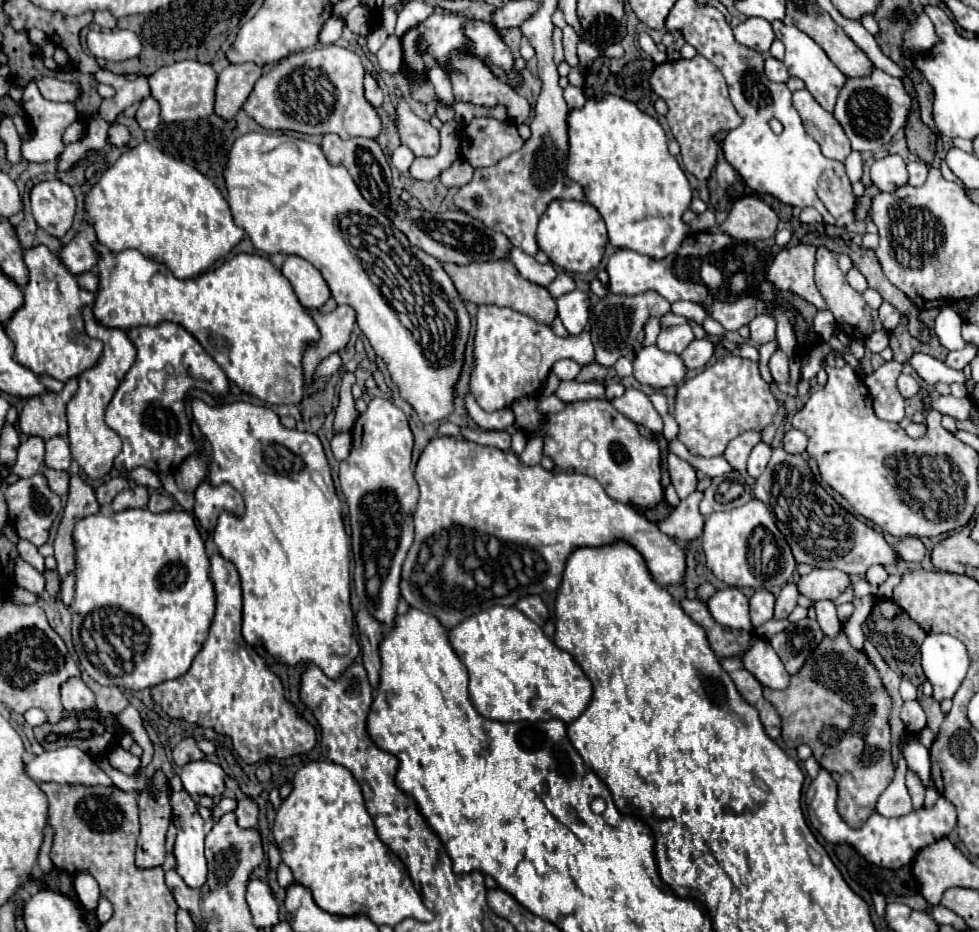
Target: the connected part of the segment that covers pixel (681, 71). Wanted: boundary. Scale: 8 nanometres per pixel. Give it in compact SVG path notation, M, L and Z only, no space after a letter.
M697 55L693 59L679 59L679 61L667 61L653 69L651 73L651 89L667 103L669 113L667 121L671 127L671 133L681 145L681 157L683 165L693 175L711 175L717 159L717 143L713 139L715 129L733 129L741 123L741 117L737 115L729 93L727 83L721 71L705 61L705 57Z

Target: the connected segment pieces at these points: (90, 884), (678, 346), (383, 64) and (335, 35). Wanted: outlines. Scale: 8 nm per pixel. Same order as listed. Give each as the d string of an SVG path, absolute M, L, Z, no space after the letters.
M77 873L73 885L75 885L75 893L77 893L77 899L81 901L81 905L85 909L95 909L101 891L99 891L99 885L93 879L93 875L89 875L89 873Z
M689 323L685 325L677 325L677 327L669 327L669 329L663 329L657 337L659 341L659 347L663 351L673 351L673 353L683 353L687 349L687 345L695 339L695 333L691 329Z
M391 35L387 39L387 43L383 45L383 49L377 51L377 59L379 59L379 67L383 71L389 71L389 74L395 74L395 71L401 67L401 42L398 36Z
M331 15L331 17L325 21L325 25L323 25L321 33L319 33L319 43L323 43L323 45L335 43L335 41L341 37L343 27L345 27L343 17L339 17L339 15Z

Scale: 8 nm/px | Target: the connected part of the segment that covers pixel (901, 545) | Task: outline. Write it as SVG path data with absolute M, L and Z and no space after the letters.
M907 537L907 539L899 541L899 543L895 545L895 551L899 553L901 559L905 559L905 561L915 561L915 563L923 561L923 557L927 555L925 545L923 545L921 539L917 539L917 537Z

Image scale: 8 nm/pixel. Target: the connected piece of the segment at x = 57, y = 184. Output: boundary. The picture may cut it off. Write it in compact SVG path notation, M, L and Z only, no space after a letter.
M59 179L43 181L31 191L31 211L41 229L53 237L63 237L75 217L75 195L73 189Z

